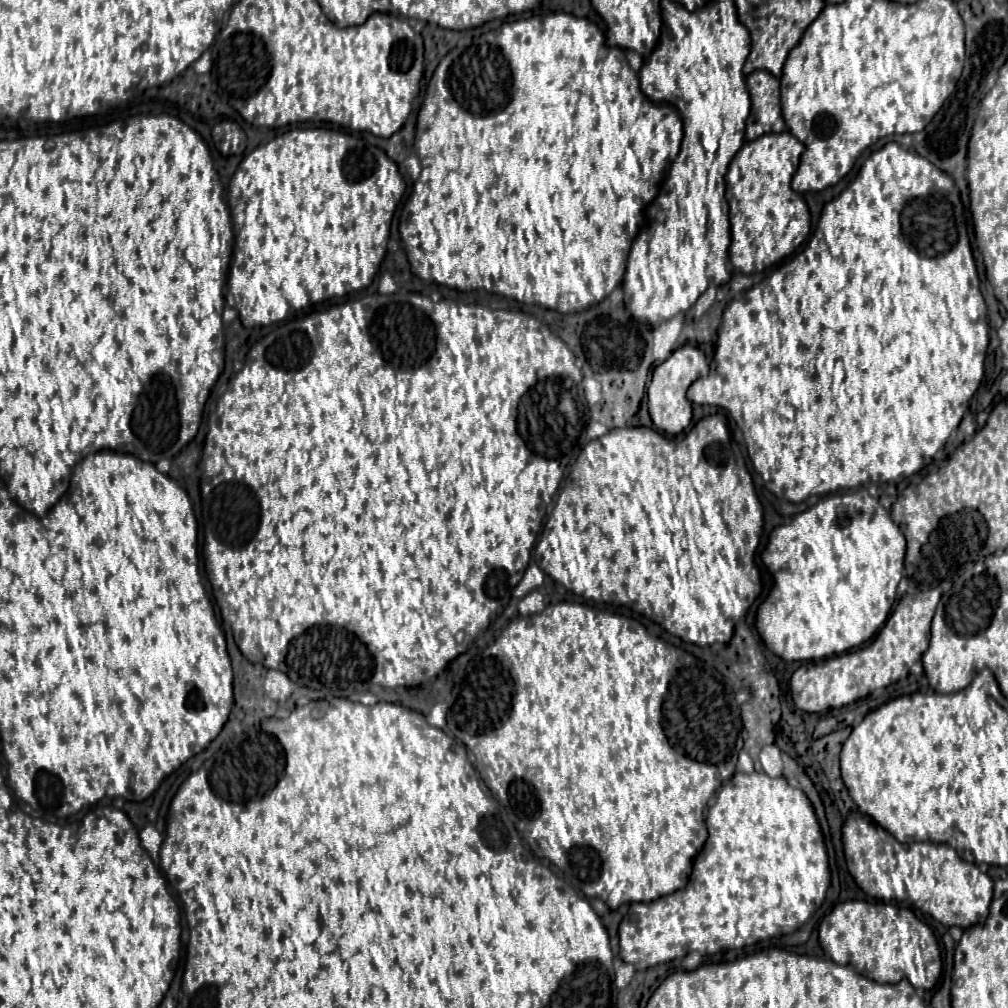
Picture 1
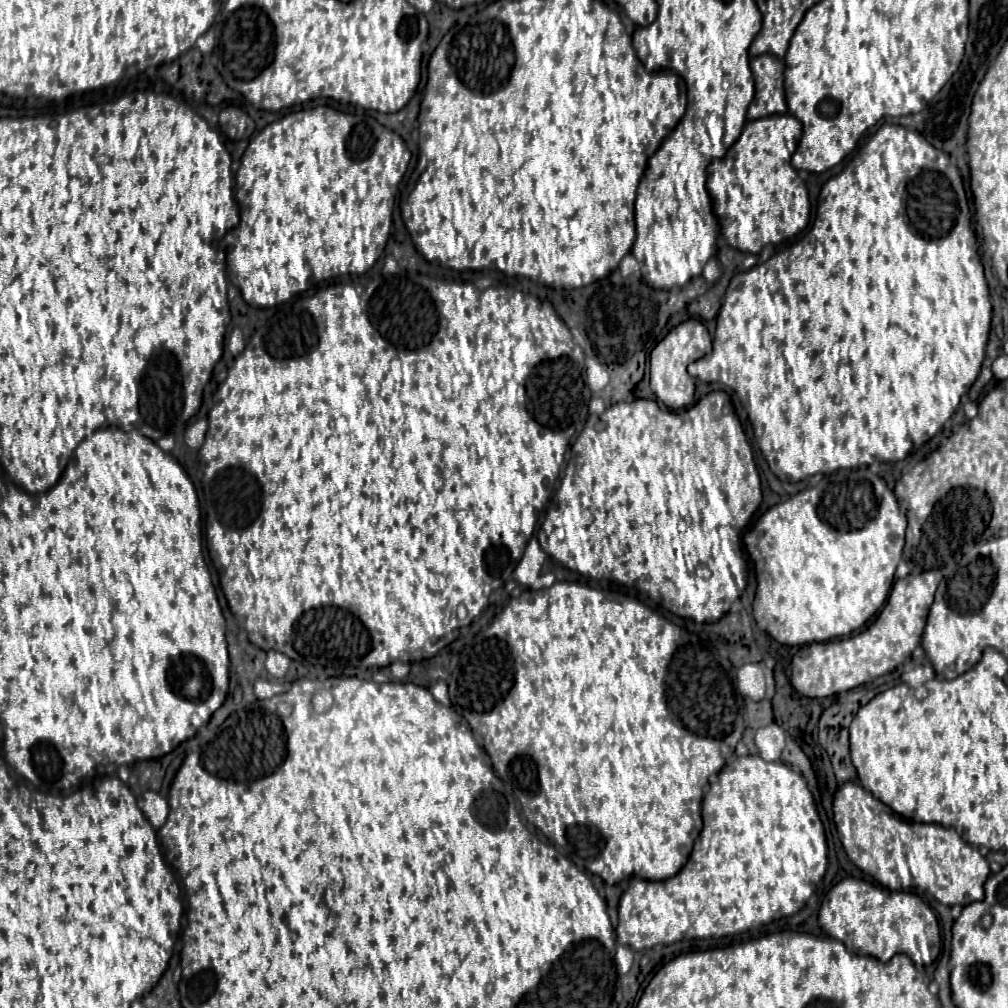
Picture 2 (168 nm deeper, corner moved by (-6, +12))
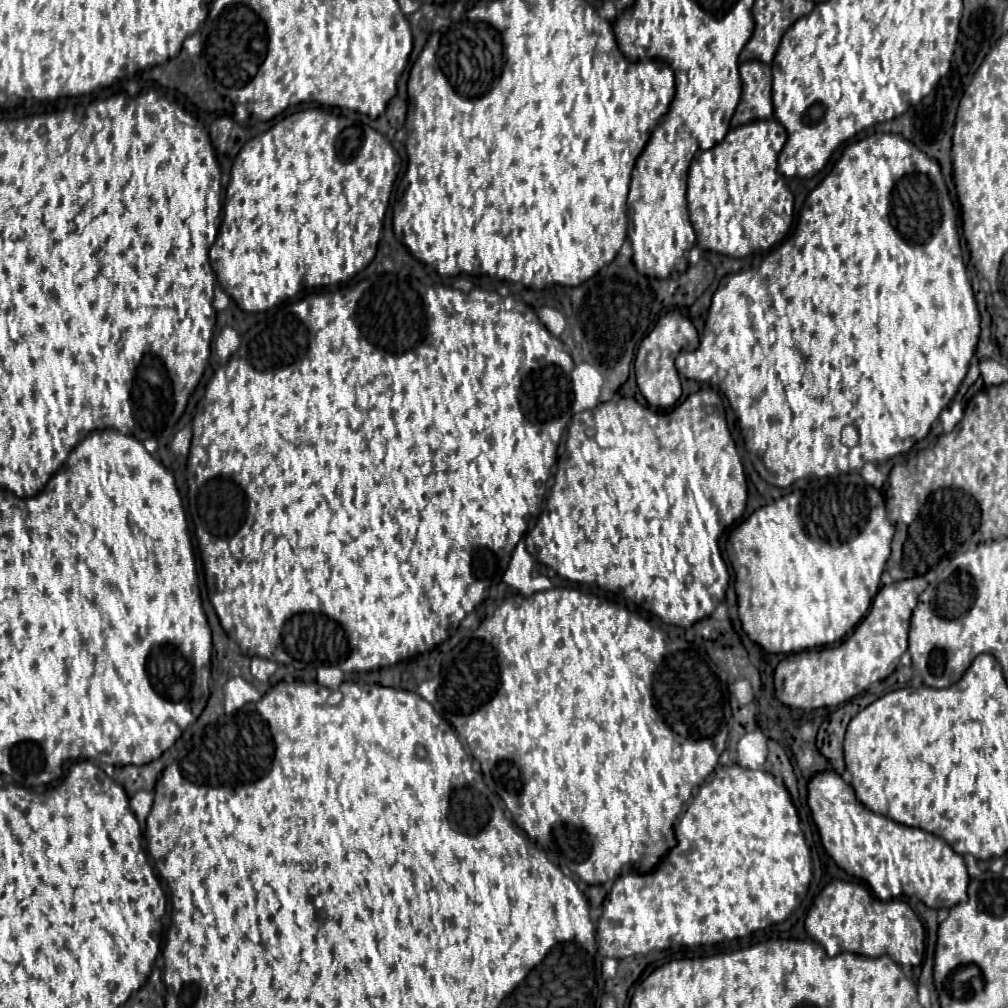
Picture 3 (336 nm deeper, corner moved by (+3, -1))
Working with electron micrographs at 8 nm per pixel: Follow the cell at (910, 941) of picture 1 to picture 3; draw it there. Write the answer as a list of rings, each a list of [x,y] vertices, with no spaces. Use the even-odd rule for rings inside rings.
[[[831,881],[809,909],[805,929],[811,939],[823,945],[829,957],[857,953],[865,957],[889,955],[899,965],[917,967],[923,961],[925,929],[905,901],[879,901],[861,883]]]

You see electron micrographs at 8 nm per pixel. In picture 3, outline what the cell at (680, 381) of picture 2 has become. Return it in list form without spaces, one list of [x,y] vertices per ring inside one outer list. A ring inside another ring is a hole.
[[[671,311],[663,315],[655,329],[643,339],[643,345],[639,345],[639,353],[635,359],[635,375],[637,375],[637,385],[643,397],[651,407],[657,409],[671,409],[679,397],[681,397],[681,381],[675,369],[675,357],[681,351],[695,351],[699,347],[699,335],[693,327],[693,323],[681,315],[679,311]]]

